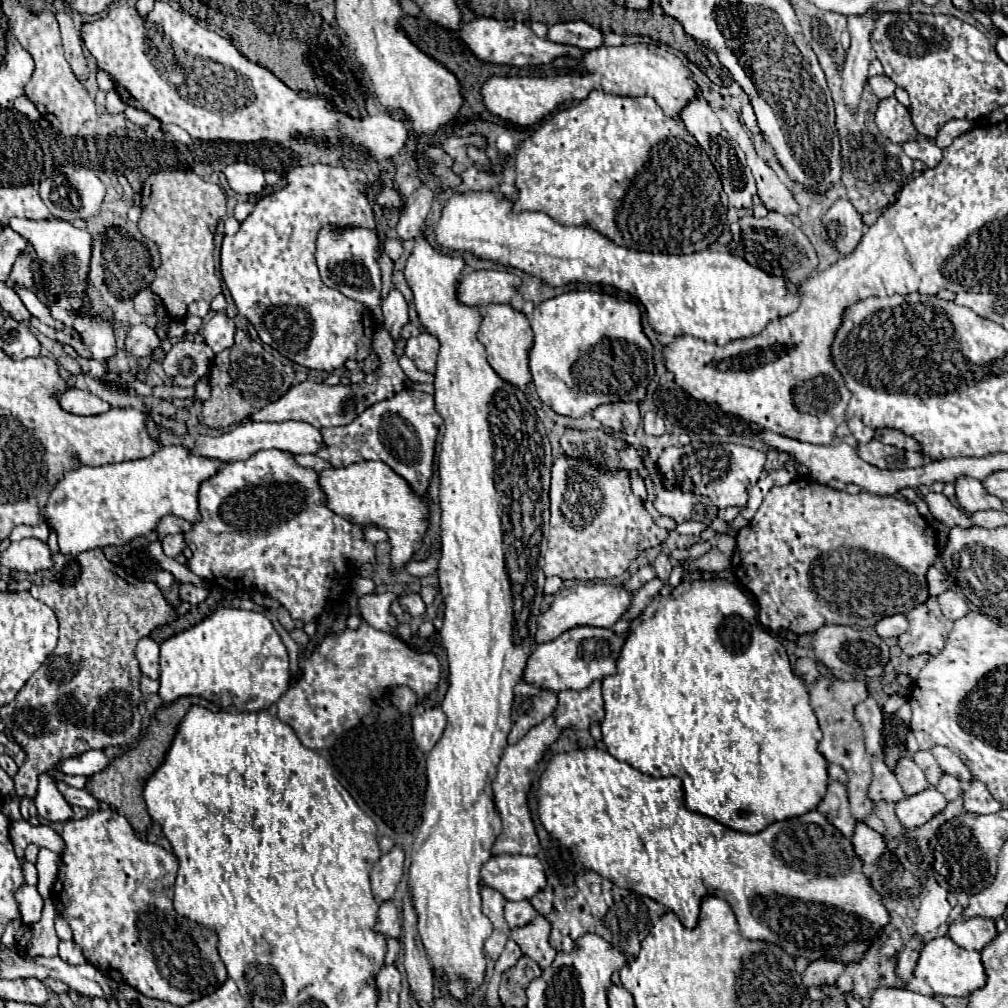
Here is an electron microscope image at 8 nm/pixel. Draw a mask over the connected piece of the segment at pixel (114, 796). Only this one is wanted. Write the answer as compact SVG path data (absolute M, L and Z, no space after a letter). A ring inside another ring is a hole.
M185 696L185 698L175 700L175 702L169 704L169 706L161 706L159 710L165 710L165 720L163 720L163 724L161 724L157 718L151 718L151 724L149 724L147 732L145 732L143 740L141 740L135 748L131 748L131 750L123 752L121 756L117 756L117 758L111 762L111 766L107 766L105 770L101 770L99 774L93 774L93 776L87 780L87 790L89 790L99 802L111 806L111 808L117 810L121 816L129 818L129 822L131 822L131 826L133 826L133 830L135 830L135 834L137 834L139 838L145 838L145 836L147 836L147 830L149 830L149 826L151 826L151 816L149 816L149 812L147 812L145 800L143 800L145 782L147 782L147 778L161 766L161 762L163 762L163 758L165 758L165 754L167 754L171 742L173 742L173 736L175 736L175 732L177 732L177 726L181 724L183 716L187 714L187 710L189 710L193 704L205 706L205 708L209 708L209 710L219 710L215 704L211 704L211 702L207 702L207 700L199 698L199 696L195 696L195 698L193 698L193 696Z

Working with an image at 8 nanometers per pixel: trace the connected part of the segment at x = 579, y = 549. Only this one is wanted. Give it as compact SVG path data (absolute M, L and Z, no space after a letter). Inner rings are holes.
M567 456L555 460L551 476L551 532L543 568L545 576L559 576L563 580L619 578L629 568L631 560L635 560L643 550L663 544L667 536L669 532L665 528L657 528L645 506L631 492L629 476L625 474L625 470L619 470L613 478L609 478L589 460L573 460Z

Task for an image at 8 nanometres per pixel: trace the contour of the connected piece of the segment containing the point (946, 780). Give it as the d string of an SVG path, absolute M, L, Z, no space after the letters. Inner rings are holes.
M943 774L941 780L937 782L935 790L939 790L947 800L955 800L957 794L961 792L961 786L959 786L959 780L957 780L957 778L953 778L953 776L949 776L949 774Z

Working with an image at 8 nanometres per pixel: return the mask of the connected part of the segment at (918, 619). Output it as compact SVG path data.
M929 598L925 604L913 608L907 614L909 630L899 636L899 646L907 656L913 654L939 654L945 638L953 628L953 622L945 618L937 606L937 598Z

